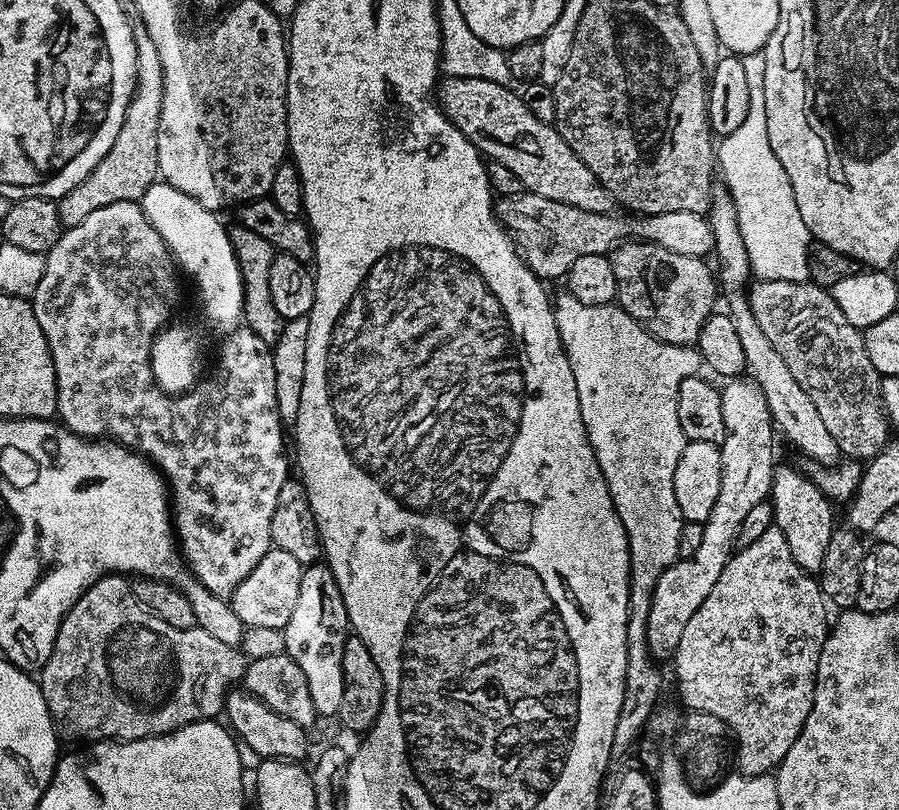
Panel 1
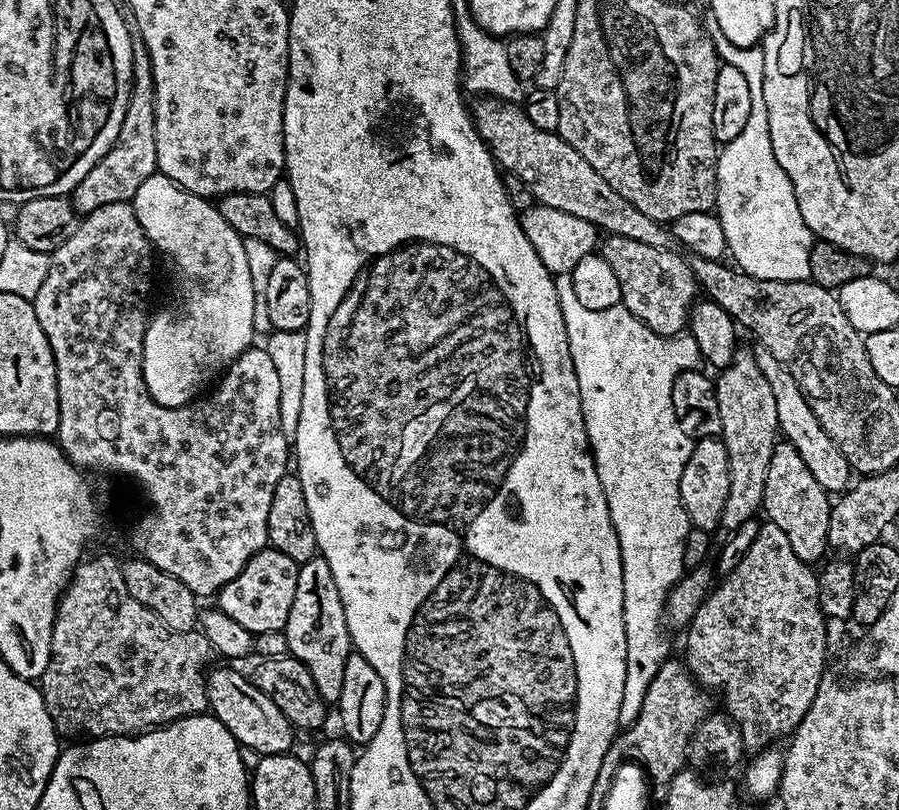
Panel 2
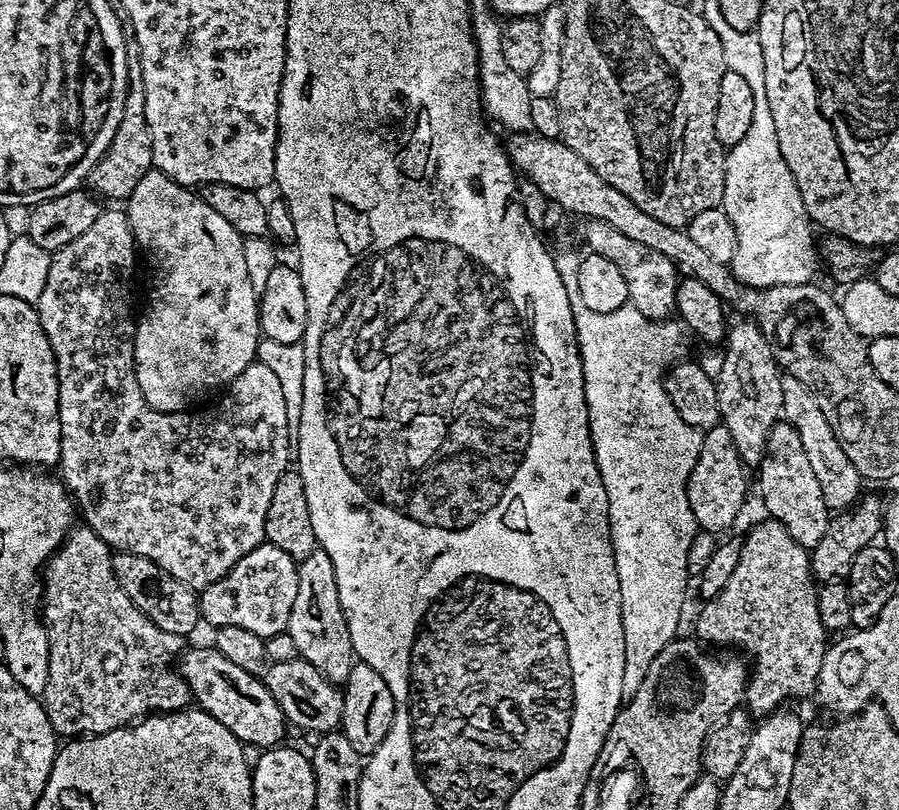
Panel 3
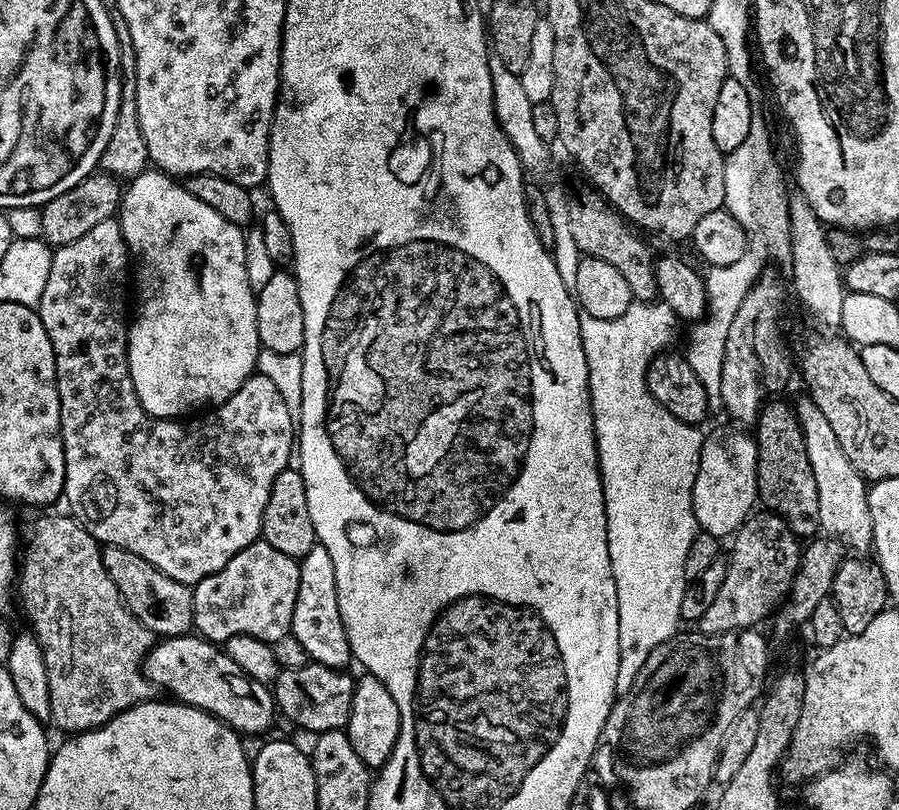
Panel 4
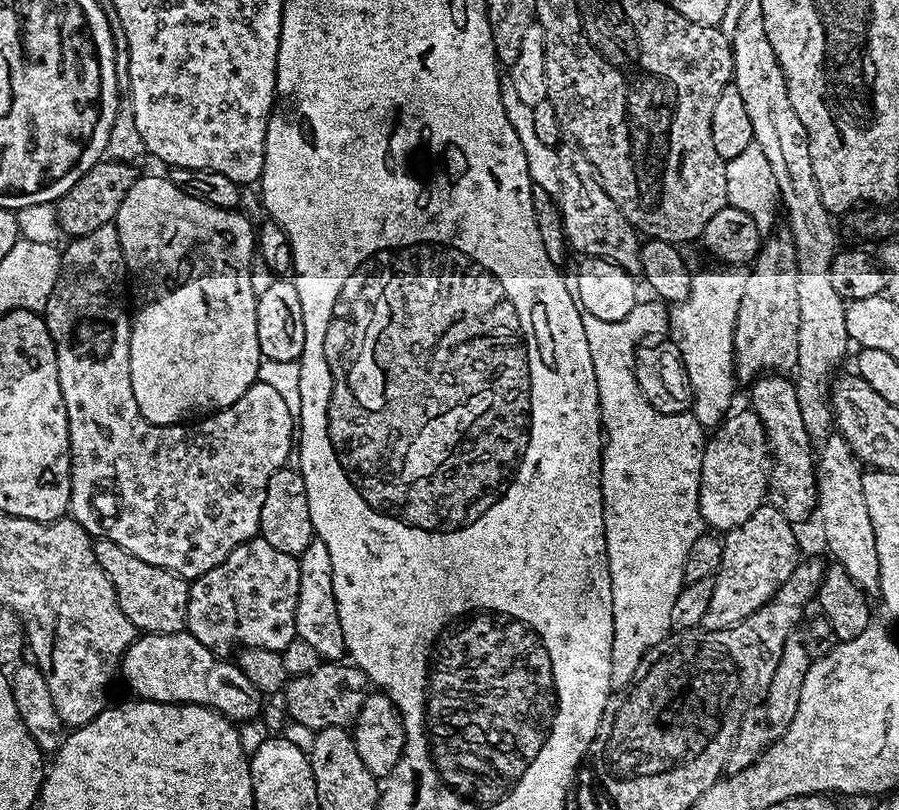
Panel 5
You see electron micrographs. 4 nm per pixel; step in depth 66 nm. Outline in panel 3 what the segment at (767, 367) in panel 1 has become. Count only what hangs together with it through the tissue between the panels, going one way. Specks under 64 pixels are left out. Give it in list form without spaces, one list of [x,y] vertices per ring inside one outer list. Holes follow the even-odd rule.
[[[784,374],[781,375],[782,382],[782,416],[794,430],[798,432],[798,439],[806,450],[810,467],[818,478],[818,486],[822,486],[822,498],[826,498],[826,506],[830,510],[847,510],[860,499],[862,495],[862,477],[858,470],[854,470],[854,462],[846,458],[846,450],[834,438],[834,430],[830,430],[830,422],[826,422],[826,414],[822,414],[818,402],[814,402],[814,394],[798,382],[798,378]]]

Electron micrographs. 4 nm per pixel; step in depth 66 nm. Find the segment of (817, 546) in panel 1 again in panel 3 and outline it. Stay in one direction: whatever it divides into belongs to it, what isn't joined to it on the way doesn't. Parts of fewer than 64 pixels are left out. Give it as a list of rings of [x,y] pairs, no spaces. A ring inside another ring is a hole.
[[[777,422],[766,438],[766,450],[758,466],[760,472],[760,500],[771,519],[786,526],[786,534],[798,542],[798,546],[811,549],[826,535],[830,509],[822,498],[822,486],[810,467],[806,450],[798,439],[798,432],[787,422]]]

